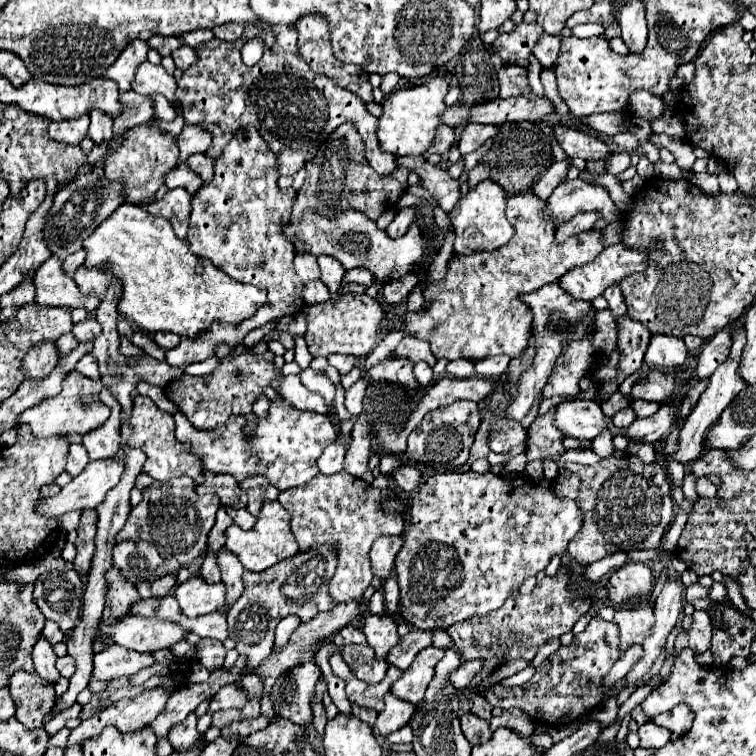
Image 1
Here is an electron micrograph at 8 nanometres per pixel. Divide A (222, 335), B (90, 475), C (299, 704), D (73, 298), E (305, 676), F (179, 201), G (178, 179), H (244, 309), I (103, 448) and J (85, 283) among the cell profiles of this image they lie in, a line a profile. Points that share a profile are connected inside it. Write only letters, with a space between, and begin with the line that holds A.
A
B
C E
D
F
G
H
I
J

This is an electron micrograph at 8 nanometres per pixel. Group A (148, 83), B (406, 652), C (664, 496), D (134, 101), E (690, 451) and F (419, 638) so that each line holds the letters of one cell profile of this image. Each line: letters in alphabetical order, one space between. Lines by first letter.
A
B F
C
D
E

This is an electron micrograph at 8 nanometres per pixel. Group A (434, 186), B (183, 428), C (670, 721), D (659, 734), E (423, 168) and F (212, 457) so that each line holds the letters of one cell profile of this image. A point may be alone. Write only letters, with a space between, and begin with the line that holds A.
A E
B F
C
D

